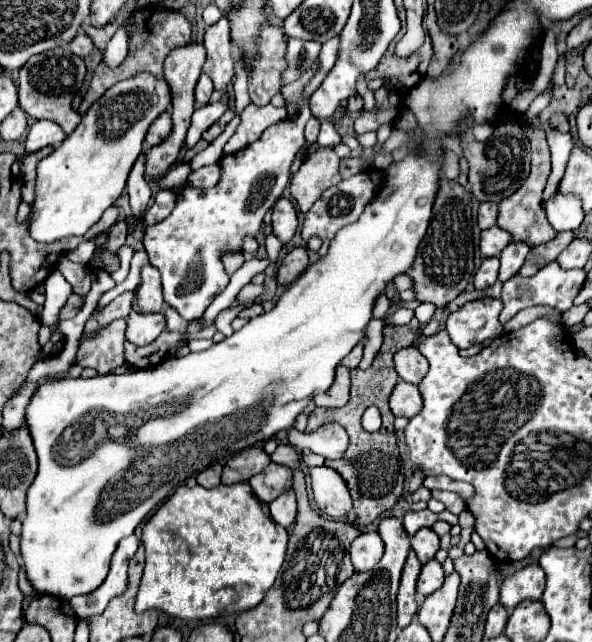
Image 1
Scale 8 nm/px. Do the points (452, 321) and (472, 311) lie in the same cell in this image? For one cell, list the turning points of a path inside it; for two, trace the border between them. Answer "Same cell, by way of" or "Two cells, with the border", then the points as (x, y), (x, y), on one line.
Same cell, by way of (460, 315)

